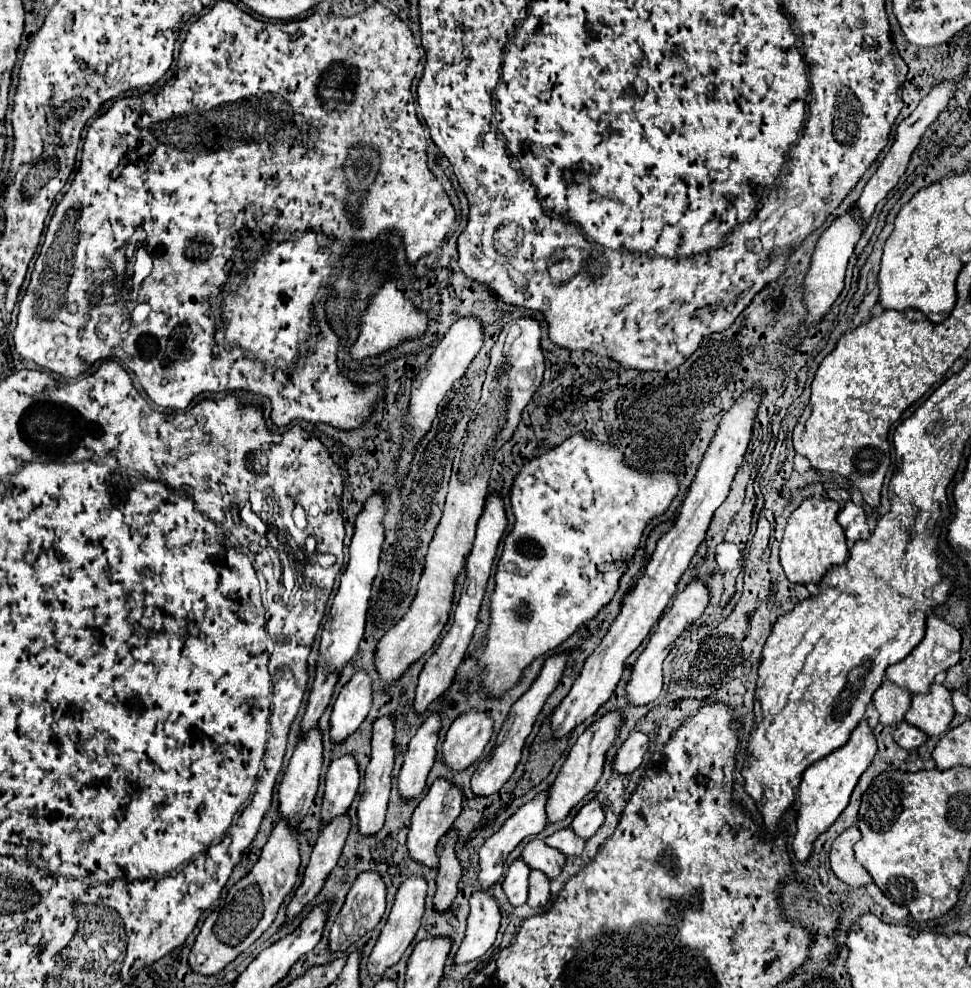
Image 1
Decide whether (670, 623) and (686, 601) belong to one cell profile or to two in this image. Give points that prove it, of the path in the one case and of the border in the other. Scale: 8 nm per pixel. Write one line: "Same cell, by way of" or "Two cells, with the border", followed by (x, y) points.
Same cell, by way of (674, 611)

